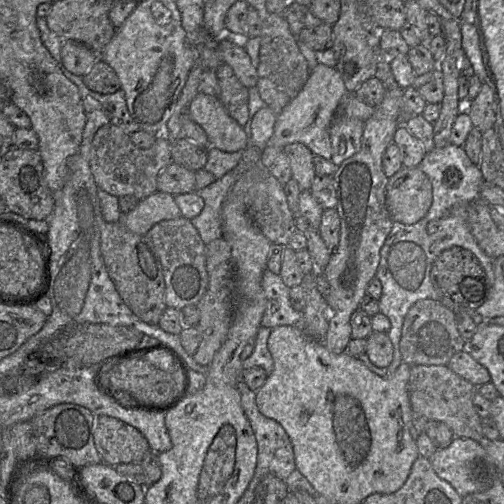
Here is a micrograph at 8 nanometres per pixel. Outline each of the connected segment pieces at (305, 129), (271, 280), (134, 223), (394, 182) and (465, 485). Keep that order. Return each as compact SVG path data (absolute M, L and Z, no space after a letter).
M318 63L311 69L309 78L298 95L277 116L274 133L267 146L283 149L290 143L299 142L307 146L313 155L330 160L330 128L335 121L336 111L347 94L344 81L337 69Z
M265 269L261 281L266 298L266 308L261 319L261 326L296 325L302 319L302 311L295 310L290 301L290 288L282 281L280 274Z
M156 191L150 196L140 200L131 211L121 215L120 223L135 234L146 235L155 224L164 220L171 220L182 216L174 198L175 195Z
M402 166L388 178L386 207L394 222L418 222L429 211L432 200L431 181L418 167Z
M454 437L449 446L437 449L429 460L435 473L450 483L461 497L483 492L500 478L500 471L483 445L469 438Z

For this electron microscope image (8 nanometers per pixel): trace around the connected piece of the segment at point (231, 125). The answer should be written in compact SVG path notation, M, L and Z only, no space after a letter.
M199 92L187 113L206 133L210 147L225 152L244 150L249 144L244 127L233 119L218 96Z

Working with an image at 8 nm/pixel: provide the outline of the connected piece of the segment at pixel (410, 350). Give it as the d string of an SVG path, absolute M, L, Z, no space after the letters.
M426 298L415 302L404 317L400 353L409 365L447 365L451 357L464 350L466 340L460 335L454 311L439 300Z

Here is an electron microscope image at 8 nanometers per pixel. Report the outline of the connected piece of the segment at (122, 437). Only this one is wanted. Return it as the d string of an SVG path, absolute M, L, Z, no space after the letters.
M106 415L96 416L94 443L102 461L114 467L140 463L150 450L147 439L138 429Z

